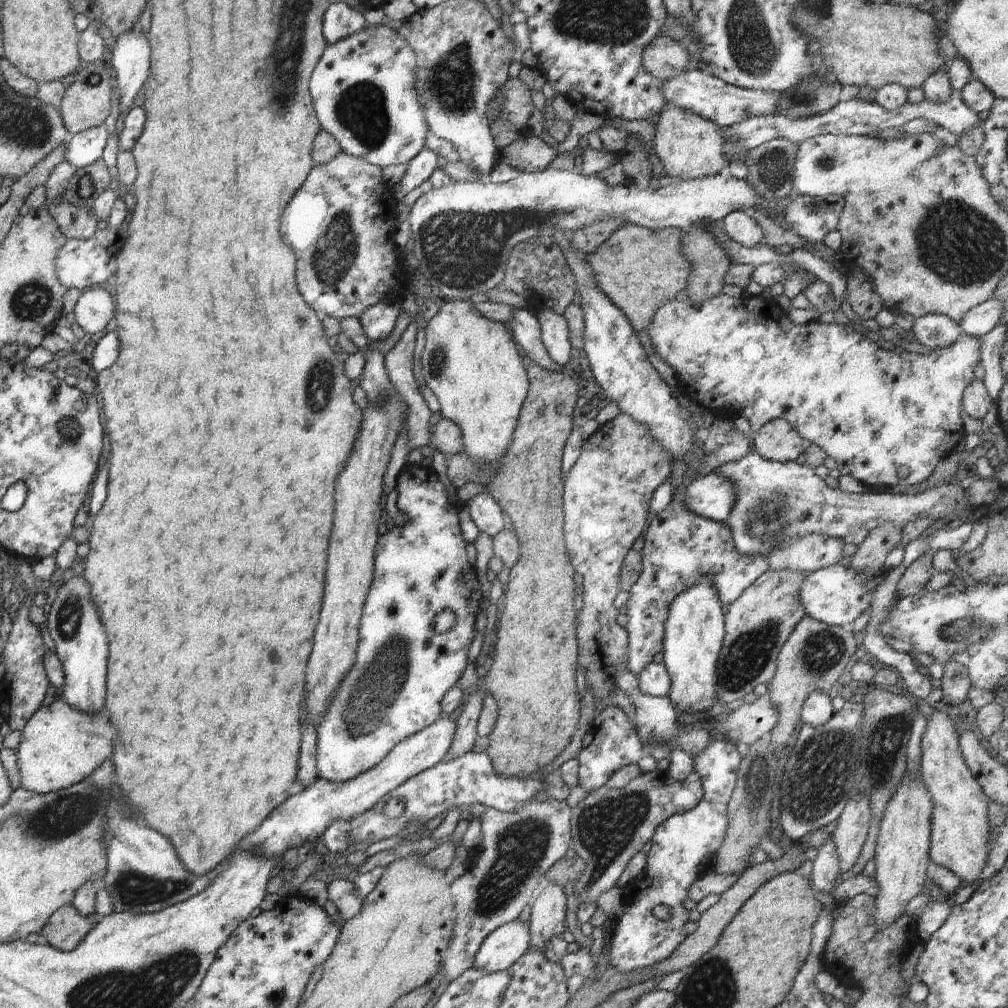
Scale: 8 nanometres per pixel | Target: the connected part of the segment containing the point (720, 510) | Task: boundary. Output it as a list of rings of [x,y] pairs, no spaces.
[[[720,474],[698,476],[686,488],[686,506],[698,516],[725,523],[736,502],[732,482]]]

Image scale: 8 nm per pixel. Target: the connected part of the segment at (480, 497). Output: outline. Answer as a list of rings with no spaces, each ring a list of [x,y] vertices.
[[[480,492],[472,496],[466,505],[474,524],[481,532],[488,534],[490,537],[496,536],[508,526],[506,514],[498,502],[488,493]]]

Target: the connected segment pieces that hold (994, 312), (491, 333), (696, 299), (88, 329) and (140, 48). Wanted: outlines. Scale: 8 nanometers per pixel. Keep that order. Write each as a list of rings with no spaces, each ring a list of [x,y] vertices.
[[[996,298],[988,299],[986,302],[975,306],[962,318],[960,328],[964,334],[981,337],[988,334],[1002,320],[1004,306]]]
[[[453,300],[452,302],[446,301],[439,312],[428,322],[425,336],[426,343],[420,359],[422,365],[421,374],[426,386],[432,390],[434,396],[436,396],[437,400],[440,402],[441,416],[455,422],[458,425],[458,428],[462,430],[462,438],[464,438],[464,453],[468,454],[468,456],[472,458],[472,462],[478,464],[478,466],[492,466],[492,464],[496,464],[496,462],[502,460],[502,457],[511,444],[523,402],[526,400],[526,395],[529,391],[529,380],[527,372],[523,366],[523,353],[514,341],[514,338],[512,338],[508,326],[496,322],[496,320],[488,320],[488,318],[480,316],[480,314],[474,310],[472,303],[473,301],[466,300]]]
[[[698,222],[682,233],[682,239],[682,254],[692,264],[685,294],[690,304],[700,304],[721,293],[730,260],[718,240],[708,236]]]
[[[100,286],[82,291],[74,308],[75,324],[78,324],[86,337],[102,332],[114,316],[114,300]]]
[[[138,27],[120,34],[114,43],[111,43],[112,60],[109,66],[116,70],[117,92],[119,93],[120,113],[126,112],[128,108],[134,106],[134,98],[138,96],[144,80],[148,78],[148,68],[150,68],[150,48],[146,38],[138,32]]]

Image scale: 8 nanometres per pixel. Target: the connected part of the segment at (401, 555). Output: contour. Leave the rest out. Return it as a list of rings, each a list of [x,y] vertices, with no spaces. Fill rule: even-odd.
[[[405,464],[396,479],[395,489],[398,492],[397,506],[398,510],[408,518],[406,524],[402,526],[393,527],[383,536],[378,537],[378,544],[374,549],[374,578],[372,586],[370,586],[370,592],[368,592],[368,598],[364,602],[364,608],[362,618],[360,619],[360,640],[356,649],[356,662],[354,666],[348,670],[346,678],[342,680],[342,684],[338,686],[334,698],[330,700],[330,706],[326,708],[326,714],[320,722],[320,726],[317,728],[316,737],[316,762],[318,766],[318,776],[322,779],[329,780],[330,782],[348,782],[348,780],[355,779],[356,776],[372,770],[374,766],[378,766],[388,754],[390,750],[400,744],[402,740],[406,740],[408,736],[414,736],[417,732],[432,726],[436,720],[440,720],[440,714],[442,713],[441,702],[444,695],[450,690],[464,672],[466,666],[468,666],[468,650],[474,640],[474,624],[476,624],[477,609],[480,601],[482,600],[481,583],[476,576],[475,567],[468,563],[466,557],[466,546],[469,544],[462,538],[462,530],[460,528],[460,518],[458,518],[460,505],[457,503],[458,498],[454,496],[454,501],[448,499],[447,488],[438,480],[438,476],[431,470],[431,468],[424,468],[422,466]],[[450,608],[454,614],[456,614],[456,624],[448,630],[448,632],[442,632],[438,634],[432,626],[432,617],[434,613],[439,609]]]

